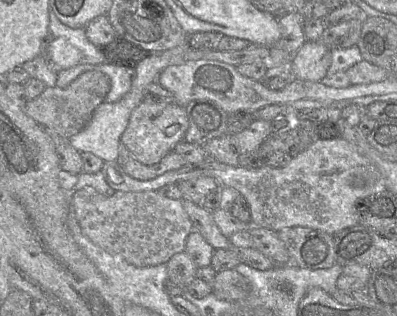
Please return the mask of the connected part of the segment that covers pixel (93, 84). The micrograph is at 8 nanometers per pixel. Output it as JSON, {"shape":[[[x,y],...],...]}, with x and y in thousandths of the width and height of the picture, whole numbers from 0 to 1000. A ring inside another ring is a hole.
{"shape":[[[224,222],[204,231],[164,278],[116,275],[93,310],[71,316],[60,345],[113,411],[128,411],[174,443],[222,392],[275,288],[275,244],[254,225]]]}

